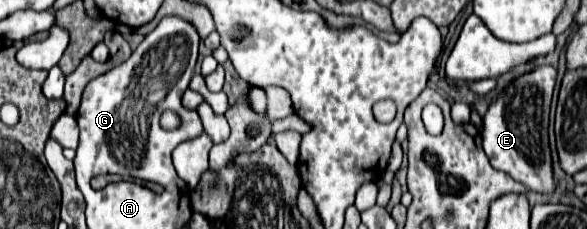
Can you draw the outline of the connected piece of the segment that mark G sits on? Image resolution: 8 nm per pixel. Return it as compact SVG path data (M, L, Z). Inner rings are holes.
M165 17L127 61L89 81L77 111L81 141L75 155L75 171L77 185L83 185L83 193L91 193L91 197L97 193L91 189L91 181L83 181L83 177L113 173L141 181L155 181L163 187L177 175L171 163L171 151L179 143L203 133L199 115L181 105L181 95L193 77L197 47L199 35L191 23L179 17ZM167 109L173 109L179 115L181 123L177 129L167 131L161 127L159 119Z

